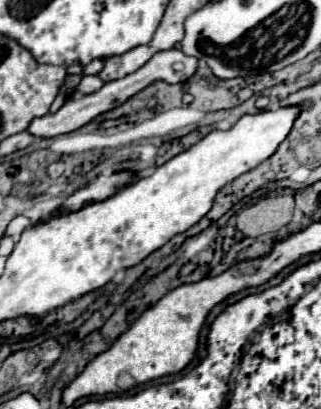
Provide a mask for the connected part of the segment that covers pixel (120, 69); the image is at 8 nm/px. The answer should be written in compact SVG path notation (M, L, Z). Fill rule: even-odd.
M146 45L134 47L132 51L118 55L118 57L110 57L106 59L104 69L100 71L100 79L102 81L114 81L114 79L122 79L134 71L138 71L154 53L146 53Z

